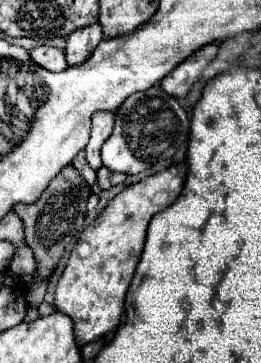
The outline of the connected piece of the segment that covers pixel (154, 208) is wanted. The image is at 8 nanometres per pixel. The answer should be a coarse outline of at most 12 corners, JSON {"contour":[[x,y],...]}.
{"contour":[[186,163],[118,193],[80,235],[56,311],[78,345],[118,327],[146,227]]}

